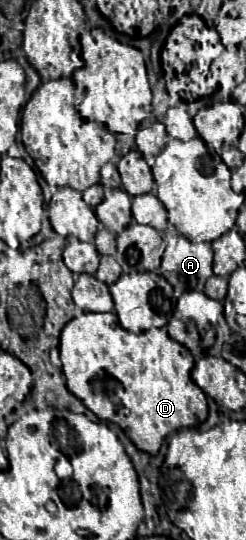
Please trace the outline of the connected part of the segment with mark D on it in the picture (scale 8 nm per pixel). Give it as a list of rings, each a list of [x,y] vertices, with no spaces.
[[[84,312],[72,318],[60,334],[60,364],[66,378],[66,388],[98,418],[116,422],[132,440],[132,444],[144,452],[156,452],[162,438],[174,430],[186,428],[196,422],[198,414],[206,410],[204,392],[192,382],[190,370],[194,358],[188,348],[168,336],[164,328],[150,328],[144,332],[128,332],[120,326],[118,316],[108,312]]]

